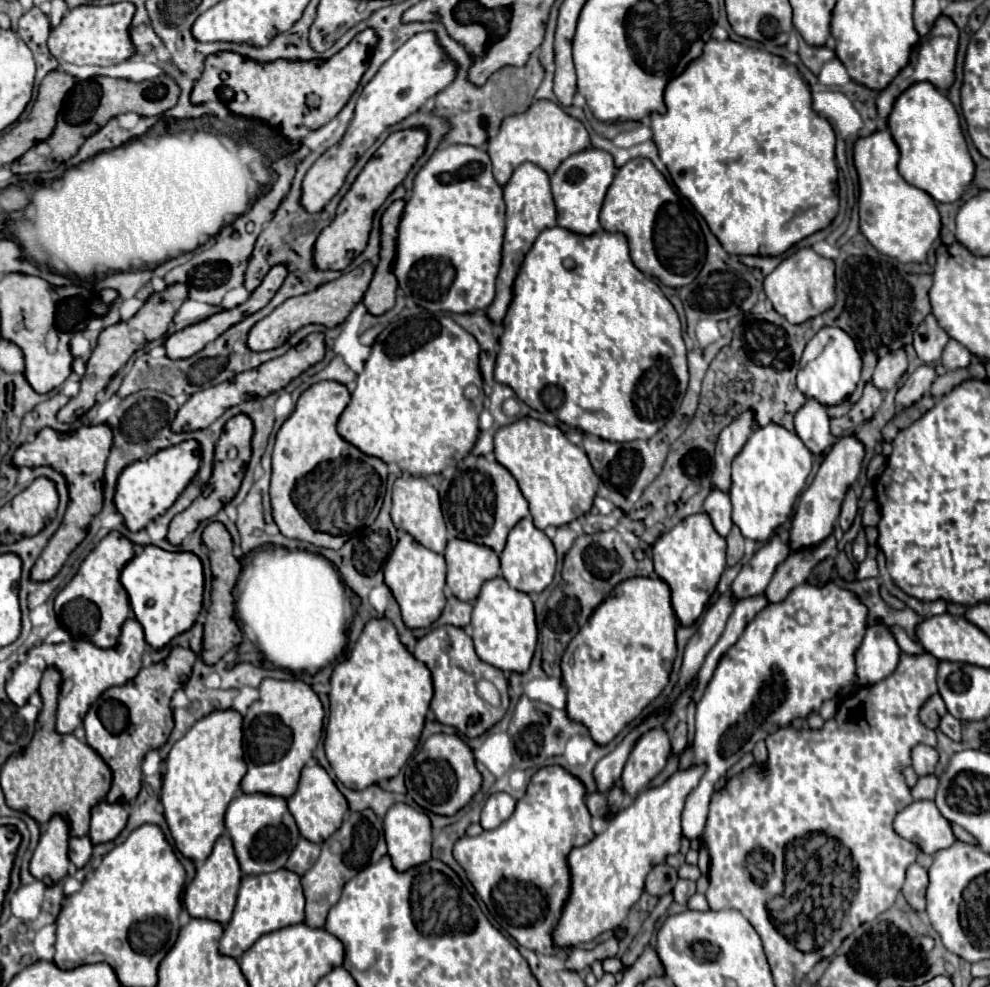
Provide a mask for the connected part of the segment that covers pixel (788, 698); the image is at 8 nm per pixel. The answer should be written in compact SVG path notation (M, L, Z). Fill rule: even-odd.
M802 583L786 597L786 601L778 605L766 605L754 617L754 621L748 623L740 639L720 659L712 681L696 705L694 759L696 765L706 765L706 771L698 787L694 787L686 799L682 813L682 837L698 839L702 835L716 781L748 751L752 751L756 741L766 739L778 727L790 725L794 717L808 717L810 711L820 711L820 705L840 691L842 695L848 695L856 687L854 653L866 631L866 617L866 607L846 589L840 589L834 583L826 583L820 589L812 587L810 583ZM796 611L808 613L806 625L796 621Z

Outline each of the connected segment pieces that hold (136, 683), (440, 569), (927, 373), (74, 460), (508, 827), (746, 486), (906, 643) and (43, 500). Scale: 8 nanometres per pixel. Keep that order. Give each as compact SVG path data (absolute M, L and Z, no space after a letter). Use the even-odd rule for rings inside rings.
M174 647L164 661L152 663L150 667L142 667L140 673L134 679L130 679L130 687L128 683L124 685L122 703L128 707L128 727L122 733L112 735L102 725L98 711L88 711L88 715L84 717L86 739L90 747L94 747L100 753L100 757L108 763L114 775L112 789L108 791L106 797L110 803L132 803L136 799L142 781L142 769L140 769L142 759L150 749L158 749L168 741L168 735L174 727L170 697L176 689L184 687L184 677L190 675L194 661L196 655L190 649Z
M402 533L400 541L396 543L394 551L390 552L384 563L383 574L386 585L390 587L394 599L400 605L402 619L408 629L426 629L440 617L446 603L446 561L442 555L422 547L412 535Z
M920 365L920 367L906 379L906 383L898 389L898 393L896 393L896 405L900 405L900 407L910 407L910 405L914 405L926 391L930 391L930 385L932 385L934 377L936 377L934 367L930 367L930 365Z
M100 423L100 425L84 425L84 427L80 427L78 431L72 431L72 433L60 433L60 431L46 427L36 435L34 441L24 443L14 453L14 465L16 467L50 465L68 479L68 487L70 487L68 511L64 515L62 525L52 535L52 539L48 541L46 549L42 551L42 555L38 557L38 561L32 569L34 581L48 581L48 579L56 577L56 573L66 563L68 555L86 537L86 529L88 529L92 517L102 509L102 485L98 485L98 481L102 481L104 465L106 465L106 459L110 455L110 447L112 447L110 427L106 427L106 423Z
M544 767L530 779L526 795L516 803L516 811L508 821L492 831L482 831L476 837L458 839L452 851L496 923L522 947L560 959L566 959L570 949L554 947L550 935L570 891L566 855L574 847L582 847L582 843L594 839L584 793L582 781L562 767ZM508 879L534 885L540 891L522 893L518 889L500 887L500 883Z
M770 423L766 427L756 427L752 431L748 443L744 445L744 449L738 453L738 457L732 463L732 489L730 489L732 521L746 539L764 543L774 535L774 531L792 513L794 501L800 495L806 483L806 477L810 475L810 469L812 469L812 453L806 449L806 445L800 441L796 433L786 431L782 425L776 425L776 423Z
M886 625L886 627L888 627L888 631L894 635L894 639L896 639L898 647L900 647L904 653L908 653L908 655L922 653L922 645L920 645L918 641L910 639L902 627L898 627L898 625Z
M38 477L30 487L18 493L18 535L36 535L40 533L56 515L58 509L58 489L54 481Z

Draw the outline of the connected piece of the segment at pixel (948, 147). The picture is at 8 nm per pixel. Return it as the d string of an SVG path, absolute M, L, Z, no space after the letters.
M916 83L894 103L888 129L900 149L900 175L914 187L926 191L938 203L954 203L974 179L974 161L968 153L954 105L930 83Z

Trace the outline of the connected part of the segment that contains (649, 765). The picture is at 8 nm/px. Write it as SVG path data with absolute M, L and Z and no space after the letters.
M662 727L650 729L646 735L638 739L630 759L626 761L622 773L622 789L624 793L634 799L638 791L646 789L650 781L666 767L670 757L670 739Z

